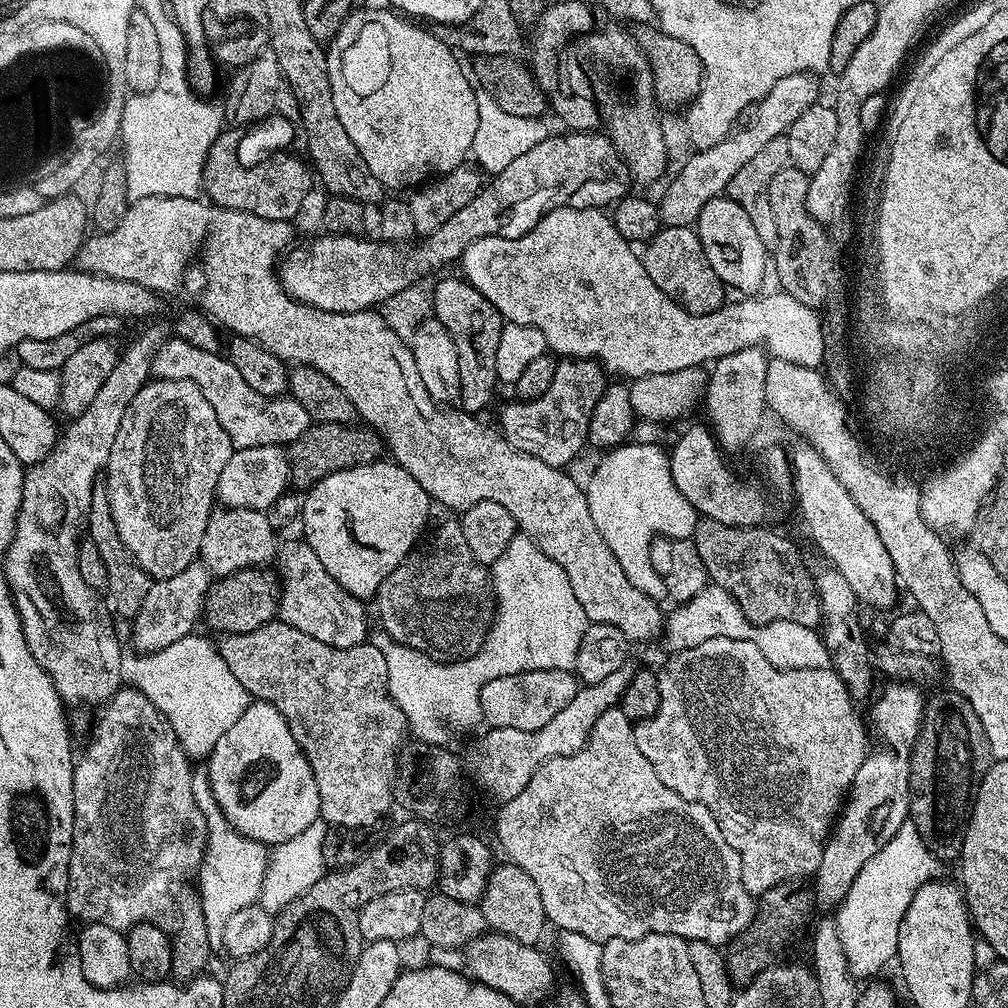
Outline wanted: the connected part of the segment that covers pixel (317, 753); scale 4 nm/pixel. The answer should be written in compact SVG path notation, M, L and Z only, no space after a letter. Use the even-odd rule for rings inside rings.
M273 622L250 634L225 635L218 650L230 666L234 678L242 682L249 697L273 704L286 718L294 742L310 762L310 770L318 782L320 820L336 830L368 828L380 820L394 804L394 785L398 780L398 757L409 735L408 720L388 693L386 658L375 642L365 642L349 648L326 646L302 630L283 622Z

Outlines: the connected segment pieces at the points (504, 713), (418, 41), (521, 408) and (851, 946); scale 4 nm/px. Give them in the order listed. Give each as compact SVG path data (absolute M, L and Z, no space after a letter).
M530 670L494 678L482 686L480 715L483 723L493 728L538 730L538 726L546 726L576 696L577 687L577 677L562 670Z
M387 7L385 8L364 8L361 12L360 9L352 11L346 18L346 22L342 22L336 37L327 45L330 94L334 98L334 111L338 113L338 122L342 122L342 130L346 130L346 134L350 134L350 142L354 142L354 146L358 148L366 166L374 174L374 178L378 178L378 182L390 190L392 188L412 190L437 176L444 176L450 170L461 167L467 161L464 159L469 159L474 142L474 133L478 131L477 89L474 87L469 73L467 76L460 69L460 64L456 61L457 53L445 44L435 31L427 32L426 29L419 28L419 26L424 27L419 23L413 22Z
M561 359L550 386L546 386L546 394L533 400L513 399L513 404L501 410L499 431L520 453L530 454L555 468L567 467L587 445L590 414L598 406L605 387L606 373L597 361Z
M909 822L901 826L898 834L890 838L890 842L880 845L874 858L870 858L870 862L866 862L866 866L858 870L858 878L854 878L854 886L850 886L846 898L834 913L838 926L838 938L842 942L842 950L846 950L846 962L853 976L857 978L872 976L875 972L882 971L888 963L896 960L898 930L906 914L906 906L910 906L914 894L924 883L941 875L939 863L941 861L932 856L930 850L926 850L922 838L916 833L916 827Z

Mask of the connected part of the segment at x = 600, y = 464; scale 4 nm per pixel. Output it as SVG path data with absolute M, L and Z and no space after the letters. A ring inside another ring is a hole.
M628 442L621 447L605 451L601 456L604 457L597 462L588 484L586 480L590 518L594 518L598 534L602 534L614 558L618 558L618 566L622 566L626 578L630 578L630 583L638 586L638 590L642 590L642 594L646 594L650 599L663 601L666 593L660 577L661 569L654 563L654 541L663 533L660 532L663 528L674 527L676 520L695 521L698 513L676 487L674 478L671 477L669 453L663 447Z

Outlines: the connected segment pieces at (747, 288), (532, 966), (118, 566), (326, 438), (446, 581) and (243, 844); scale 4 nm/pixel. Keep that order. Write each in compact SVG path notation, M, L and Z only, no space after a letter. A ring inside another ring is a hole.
M728 195L715 196L706 206L702 206L702 214L698 214L694 231L702 242L702 250L706 254L706 262L714 266L714 274L729 289L737 288L740 294L756 294L761 291L764 279L770 276L770 249L762 246L762 238L754 230L754 222L746 215L746 210L738 206Z
M489 930L467 945L467 971L471 979L506 994L518 1006L540 1004L548 995L553 995L552 964L540 950L539 947L523 944L501 932Z
M98 486L92 492L86 521L86 536L87 539L92 540L99 557L106 564L109 579L106 596L110 601L111 611L119 619L121 616L125 622L131 621L142 610L142 602L146 599L147 592L150 591L153 577L149 576L147 570L133 558L130 550L126 550L126 542L122 542L122 538L118 538L118 526L114 526L114 514L110 510L107 487Z
M313 423L292 444L287 445L288 475L293 489L313 488L322 478L338 474L350 466L369 464L385 455L386 445L379 432L374 428L354 424L317 424Z
M448 520L436 533L432 536L432 541L419 550L409 552L404 561L400 563L386 578L386 582L382 582L380 589L376 591L374 603L376 603L376 612L380 615L380 624L383 635L389 636L391 640L396 640L400 644L410 646L419 652L427 652L434 660L441 662L451 662L453 660L469 660L484 645L484 640L488 636L488 632L492 628L492 618L496 614L496 598L492 591L492 581L490 579L490 572L485 565L480 564L475 560L467 545L466 537L463 534L463 526L460 522Z
M193 767L190 787L194 793L194 803L198 805L202 818L206 818L208 839L204 851L204 863L201 864L198 873L200 879L198 895L202 914L206 918L206 934L210 938L210 946L213 950L220 950L224 947L224 931L226 922L230 922L230 914L238 914L238 910L249 908L259 901L270 852L257 840L246 838L232 829L226 814L222 814L222 806L218 806L218 798L214 798L207 767Z

